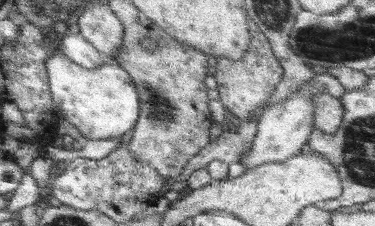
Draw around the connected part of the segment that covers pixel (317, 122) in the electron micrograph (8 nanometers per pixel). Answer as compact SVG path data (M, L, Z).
M316 93L314 96L314 128L326 134L334 134L345 116L345 106L340 98L329 93Z

